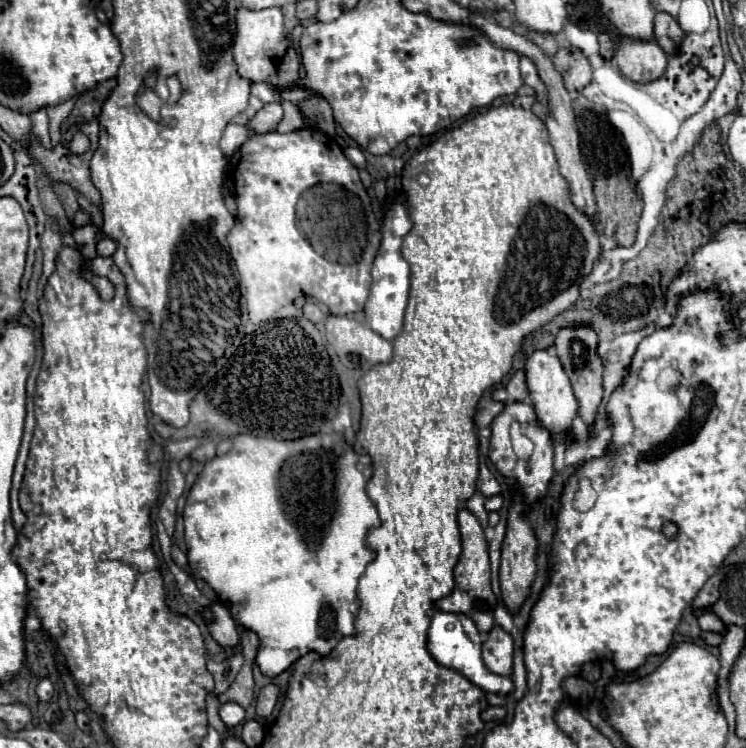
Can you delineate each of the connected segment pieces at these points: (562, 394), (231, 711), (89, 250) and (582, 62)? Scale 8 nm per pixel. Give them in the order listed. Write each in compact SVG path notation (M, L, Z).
M535 350L525 362L525 372L527 372L527 386L529 386L529 394L531 394L537 418L551 432L553 442L557 442L561 432L571 434L571 422L577 414L579 404L575 400L569 376L565 374L559 358L549 354L547 350Z
M225 702L219 708L219 716L225 722L225 726L233 730L235 726L239 726L245 720L245 710L239 704L235 704L235 702Z
M89 222L89 224L85 224L85 226L79 226L79 228L73 230L73 238L75 238L75 242L79 244L81 254L83 254L87 260L91 260L91 258L97 256L97 252L95 252L97 232L99 232L99 228L97 228L93 222Z
M561 48L555 54L553 64L557 72L561 72L567 90L581 92L591 82L591 64L579 48Z

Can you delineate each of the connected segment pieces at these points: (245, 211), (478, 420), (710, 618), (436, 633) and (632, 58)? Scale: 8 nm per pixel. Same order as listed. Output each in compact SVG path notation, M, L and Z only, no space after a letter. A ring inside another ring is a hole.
M303 128L303 130L289 132L289 134L279 134L279 132L255 134L229 158L227 172L225 172L225 184L237 202L235 226L227 234L227 242L231 248L231 256L237 266L241 284L245 286L245 292L247 292L249 318L253 324L271 320L279 308L291 304L299 296L315 296L317 300L325 302L333 314L353 314L357 310L363 310L365 300L369 296L369 288L371 288L371 264L375 258L375 250L379 246L377 226L371 226L367 232L369 244L361 260L353 262L351 270L347 270L349 264L329 262L327 258L317 254L311 248L311 244L303 238L303 234L299 232L297 220L295 220L295 204L299 196L315 184L339 184L347 188L349 192L355 192L355 196L367 196L359 180L357 166L351 160L347 160L341 146L333 138L329 138L317 128Z
M481 398L479 406L477 406L477 414L475 414L475 424L479 428L491 426L491 422L501 414L503 408L505 408L503 402L497 402L493 398Z
M713 612L701 614L699 616L699 626L701 626L701 630L709 630L709 632L717 632L717 634L727 632L727 626L723 624L723 620L719 620L719 616L715 616Z
M439 610L435 612L431 626L429 626L429 652L441 666L457 670L475 686L483 688L485 692L493 692L501 696L507 696L513 692L513 682L509 676L499 676L485 668L483 658L481 658L481 634L475 622L467 618L465 614L449 614L449 612L439 612Z
M623 38L613 58L619 70L635 82L655 80L667 66L667 52L655 40Z

